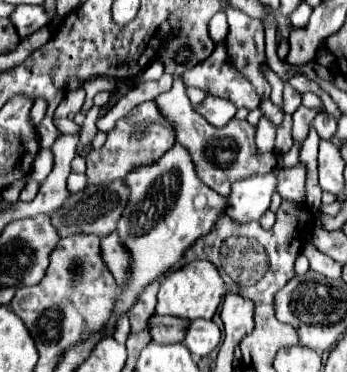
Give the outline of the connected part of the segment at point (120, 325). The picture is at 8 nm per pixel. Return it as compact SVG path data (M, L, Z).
M122 315L117 321L116 330L114 331L114 339L116 339L118 343L124 343L124 341L128 339L128 333L130 333L128 317L126 317L126 315Z

